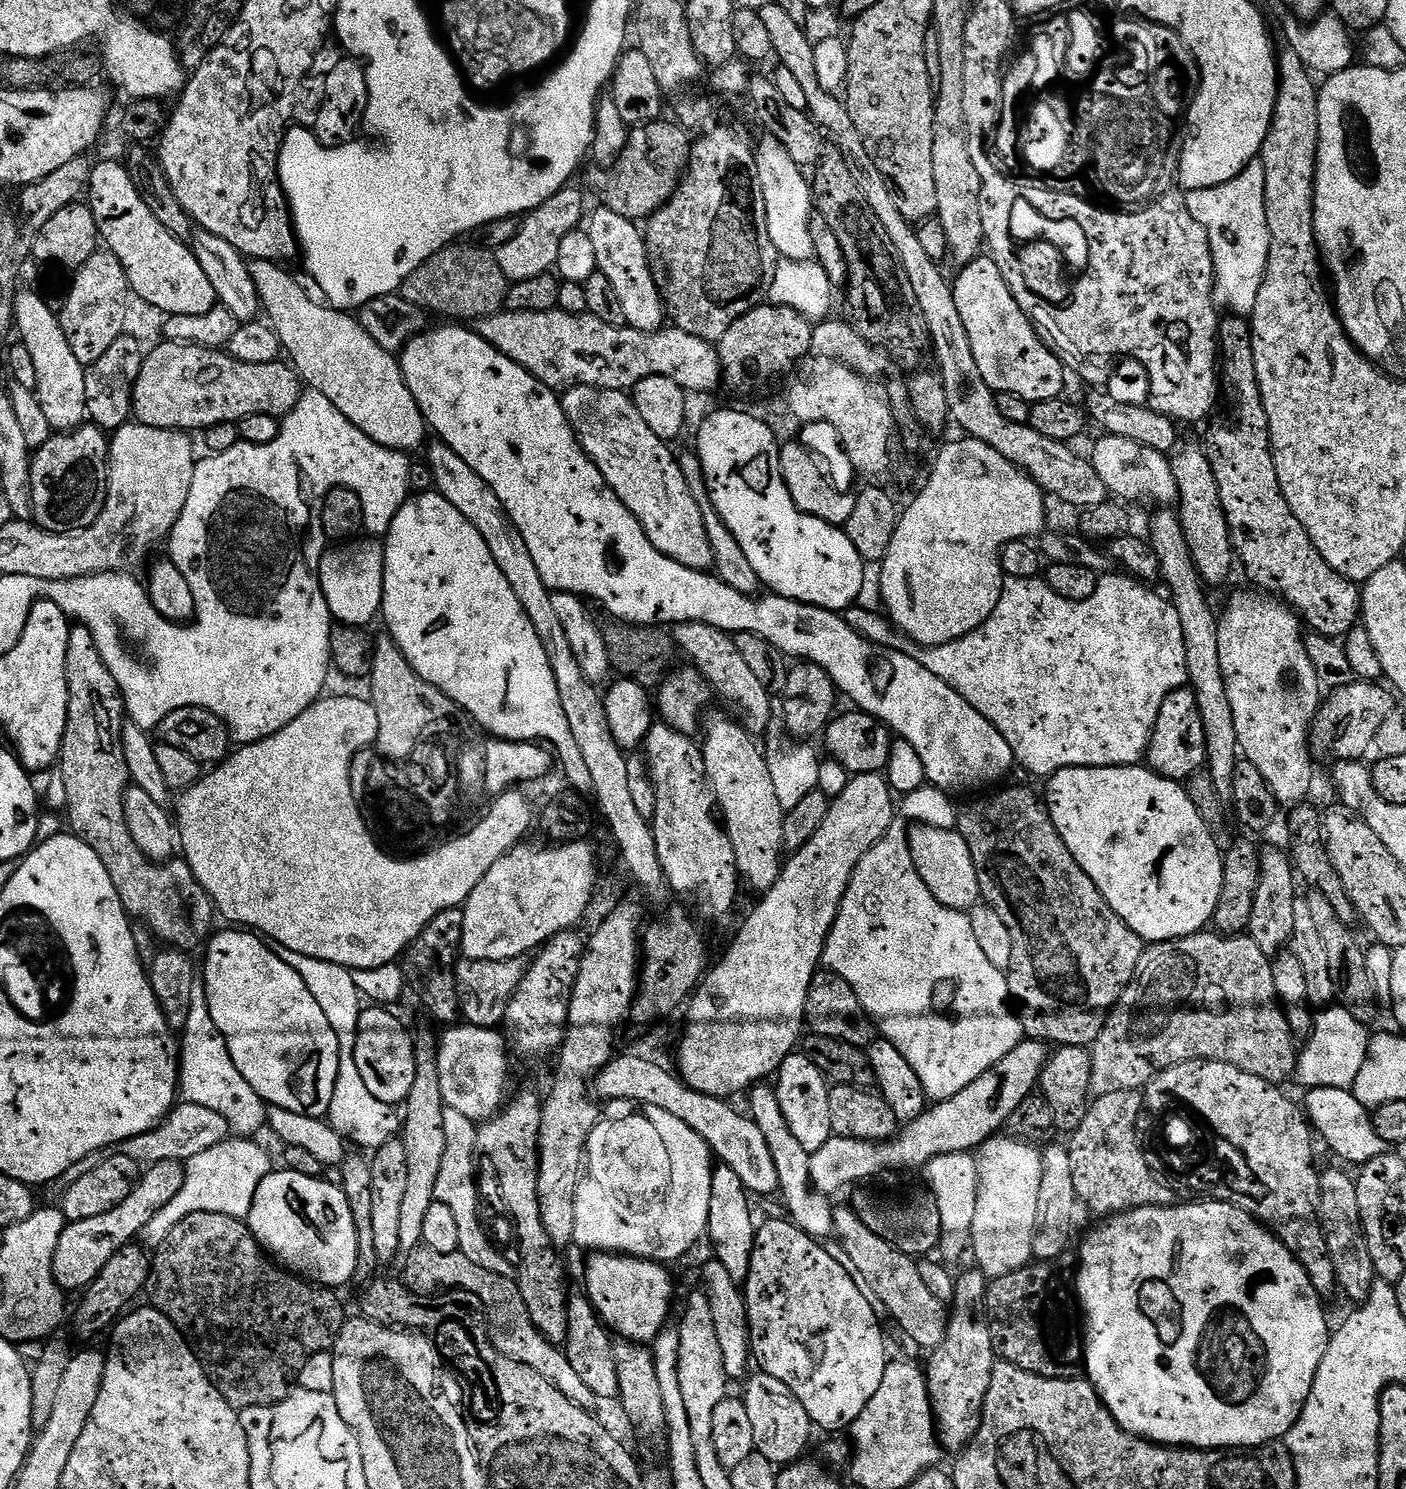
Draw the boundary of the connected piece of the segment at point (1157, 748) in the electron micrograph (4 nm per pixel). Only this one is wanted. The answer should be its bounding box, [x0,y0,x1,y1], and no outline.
[1146,686,1207,782]

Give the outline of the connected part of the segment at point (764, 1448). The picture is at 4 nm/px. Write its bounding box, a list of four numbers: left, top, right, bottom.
[742,1372,812,1466]

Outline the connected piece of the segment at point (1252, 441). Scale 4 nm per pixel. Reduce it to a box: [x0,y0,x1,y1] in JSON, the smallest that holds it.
[1206,327,1361,638]

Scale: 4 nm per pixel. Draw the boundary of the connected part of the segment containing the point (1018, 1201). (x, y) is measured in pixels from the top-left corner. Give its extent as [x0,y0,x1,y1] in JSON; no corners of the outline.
[970,1134,1044,1278]

